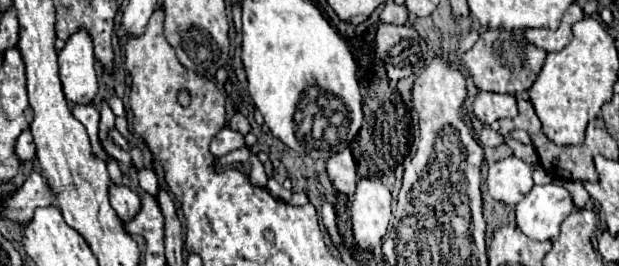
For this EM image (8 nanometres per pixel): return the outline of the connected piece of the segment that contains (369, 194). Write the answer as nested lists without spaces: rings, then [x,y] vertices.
[[[362,178],[358,182],[350,218],[354,226],[354,240],[362,250],[370,250],[382,242],[392,210],[392,194],[380,180]]]

